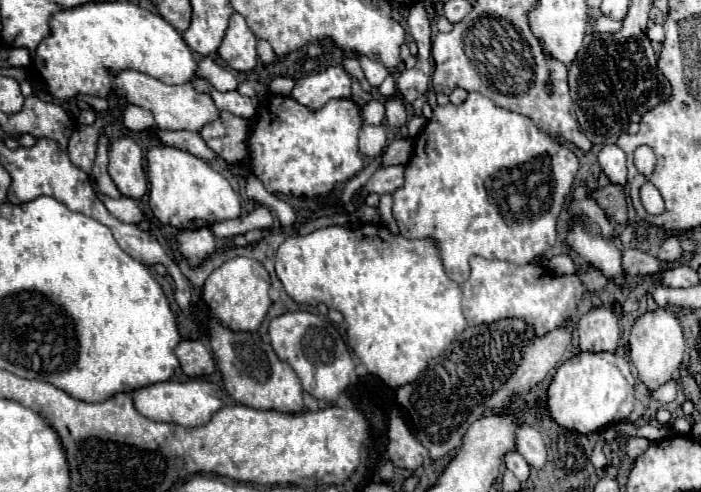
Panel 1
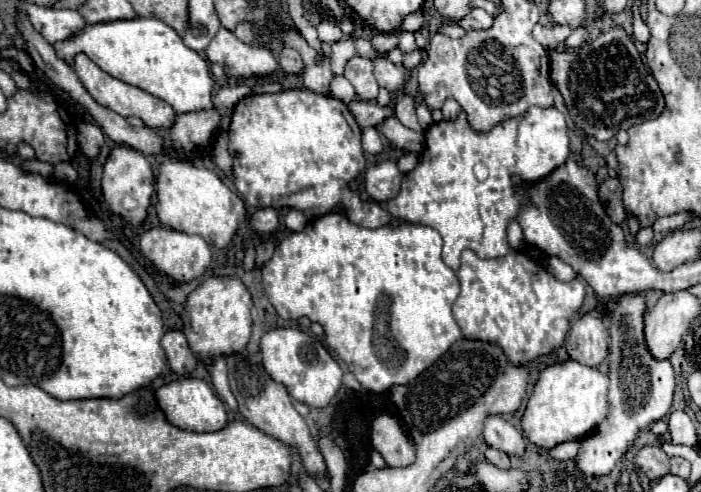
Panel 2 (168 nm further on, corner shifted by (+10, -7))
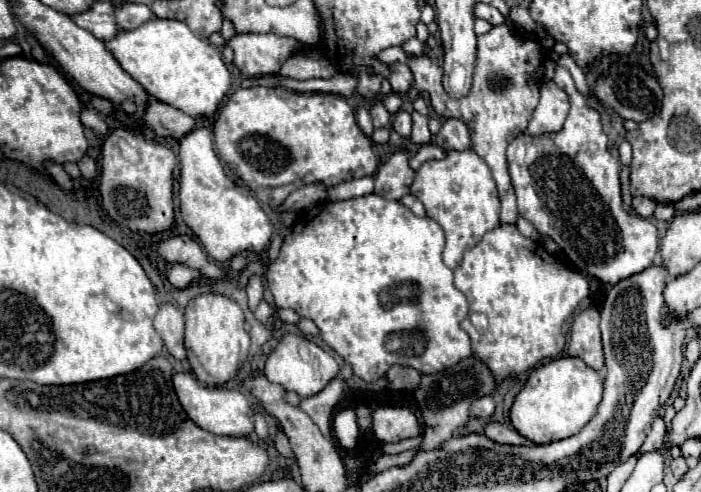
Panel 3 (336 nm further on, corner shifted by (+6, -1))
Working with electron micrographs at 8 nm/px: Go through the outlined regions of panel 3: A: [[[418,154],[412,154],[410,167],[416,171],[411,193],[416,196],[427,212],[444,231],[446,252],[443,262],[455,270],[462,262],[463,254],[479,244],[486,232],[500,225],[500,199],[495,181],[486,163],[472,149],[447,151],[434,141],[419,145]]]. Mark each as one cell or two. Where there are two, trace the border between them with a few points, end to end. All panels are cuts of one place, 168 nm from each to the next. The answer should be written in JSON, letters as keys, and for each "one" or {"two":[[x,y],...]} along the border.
{"A":{"two":[[447,151],[441,159],[426,160],[417,171]]}}

